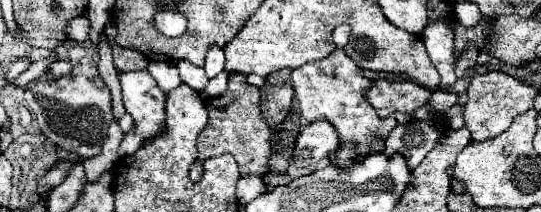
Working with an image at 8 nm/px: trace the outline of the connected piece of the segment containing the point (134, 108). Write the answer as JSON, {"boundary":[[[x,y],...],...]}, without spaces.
{"boundary":[[[147,70],[121,74],[119,80],[121,80],[121,94],[123,94],[125,110],[133,116],[133,122],[135,122],[133,130],[124,135],[121,148],[119,148],[121,156],[129,156],[129,154],[135,154],[143,146],[143,142],[157,138],[157,136],[163,134],[163,130],[167,130],[167,124],[165,124],[165,94],[161,92],[161,88],[157,86],[157,82],[153,80],[153,76]]]}

